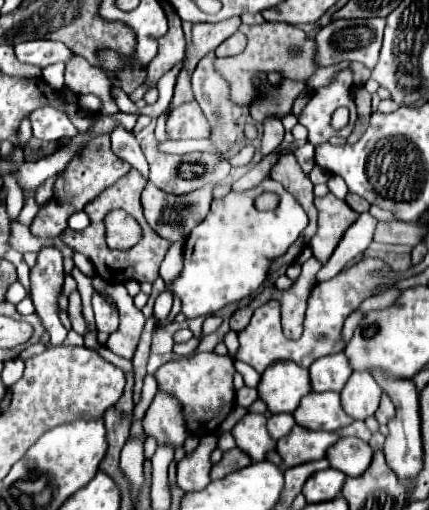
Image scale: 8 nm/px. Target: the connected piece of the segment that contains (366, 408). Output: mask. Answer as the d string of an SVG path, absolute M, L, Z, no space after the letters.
M353 373L341 391L341 407L355 421L365 421L377 411L381 393L371 373Z

